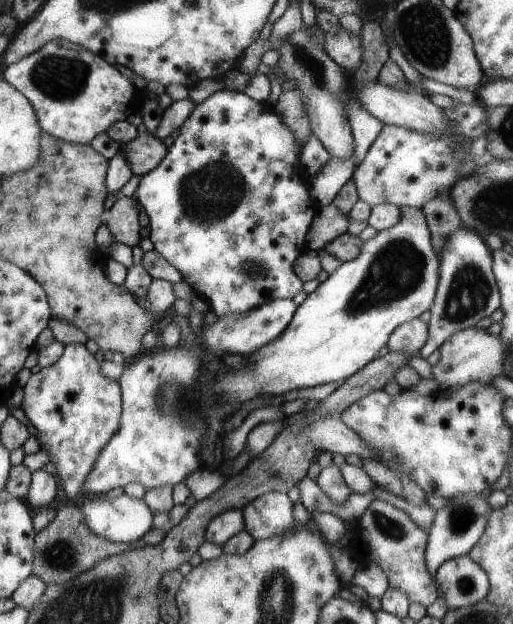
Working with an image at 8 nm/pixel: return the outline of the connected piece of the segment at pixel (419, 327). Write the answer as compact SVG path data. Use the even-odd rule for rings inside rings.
M414 318L394 328L387 339L390 352L404 352L412 355L419 351L427 341L427 323Z

